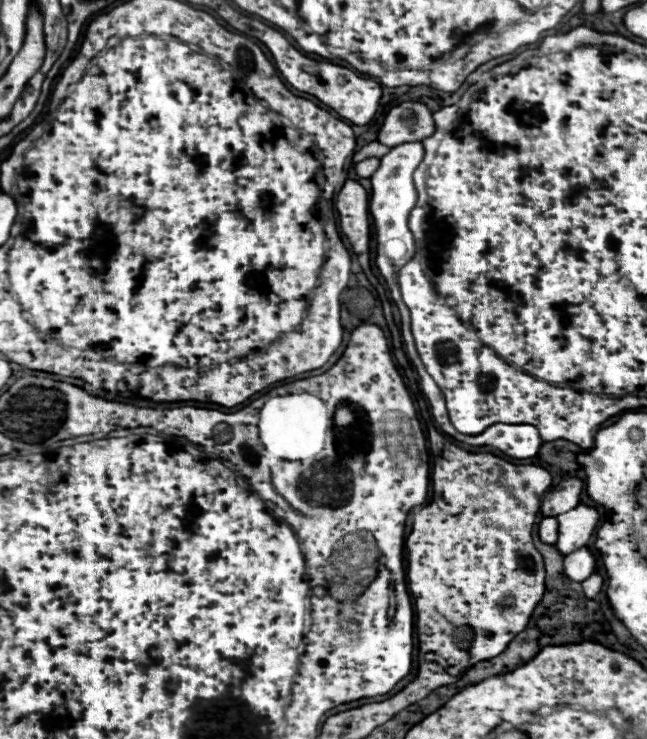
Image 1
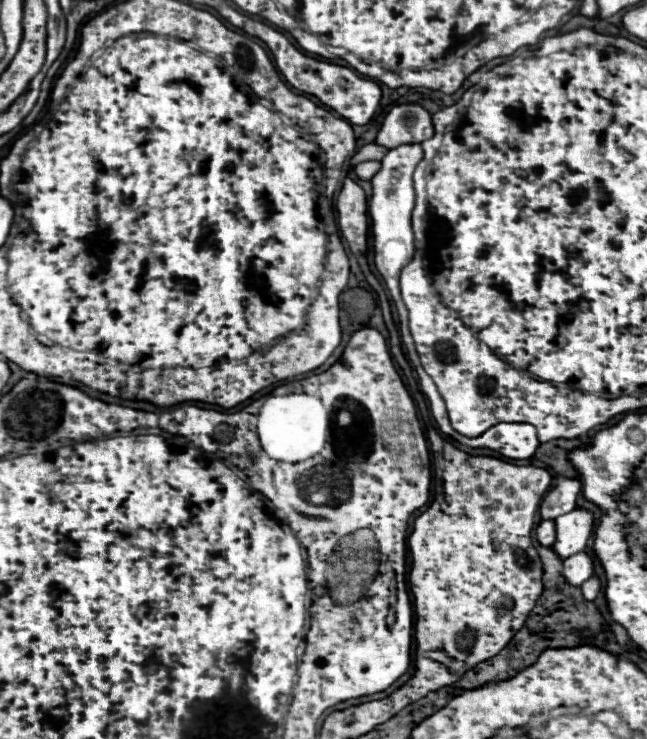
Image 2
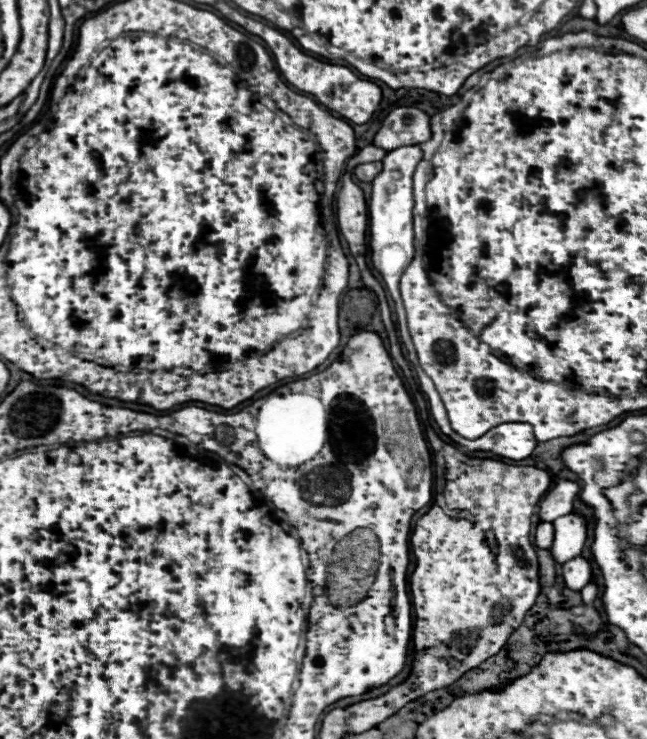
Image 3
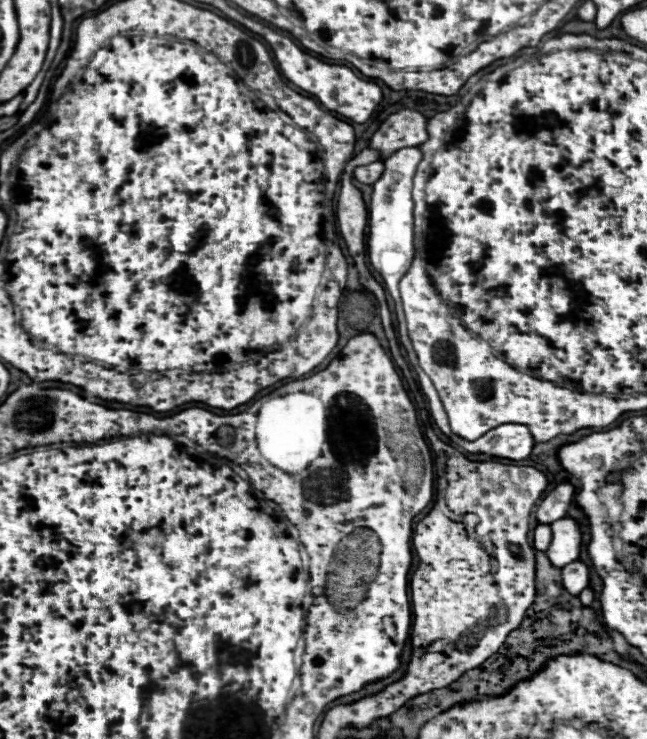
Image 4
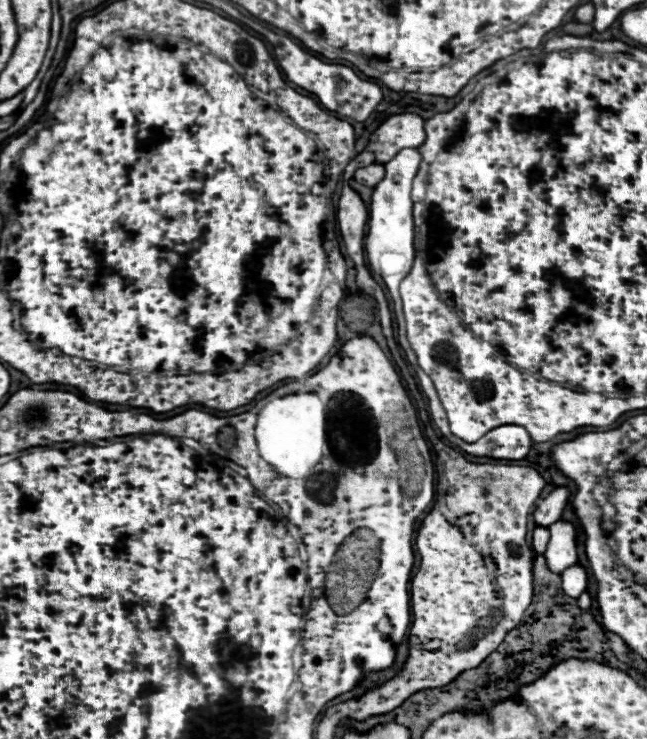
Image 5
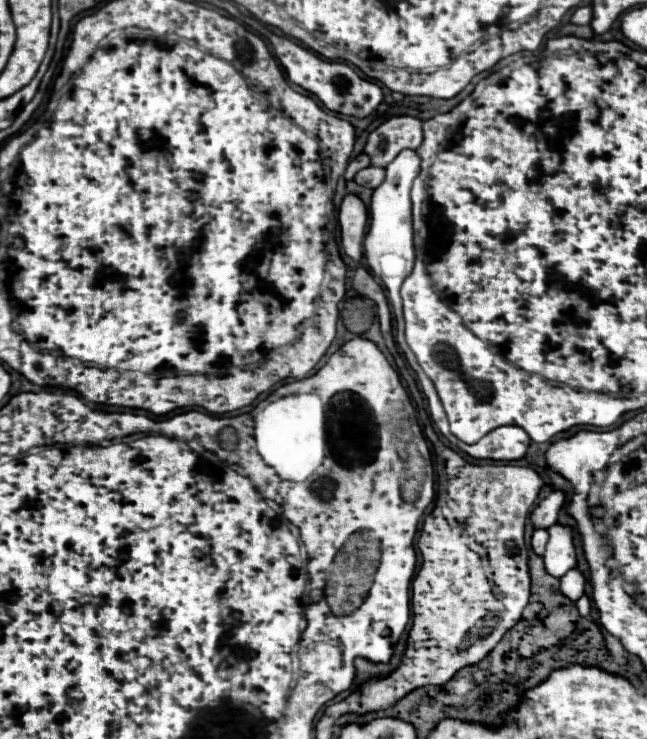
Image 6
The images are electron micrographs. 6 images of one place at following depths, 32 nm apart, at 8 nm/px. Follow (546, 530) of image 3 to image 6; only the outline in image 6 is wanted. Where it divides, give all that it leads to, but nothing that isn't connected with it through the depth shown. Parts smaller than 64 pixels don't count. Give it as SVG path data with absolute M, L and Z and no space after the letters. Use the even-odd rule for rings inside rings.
M534 530L534 534L532 534L532 552L542 556L544 550L546 550L546 544L548 544L548 532L546 530Z

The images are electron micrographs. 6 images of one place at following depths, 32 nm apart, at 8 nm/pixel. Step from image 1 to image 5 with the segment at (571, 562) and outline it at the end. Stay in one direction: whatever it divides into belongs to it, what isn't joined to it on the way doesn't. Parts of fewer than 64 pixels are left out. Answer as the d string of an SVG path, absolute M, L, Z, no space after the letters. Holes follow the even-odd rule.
M580 564L570 566L566 572L562 572L562 590L572 596L578 598L588 586L588 574L586 568L582 568Z

